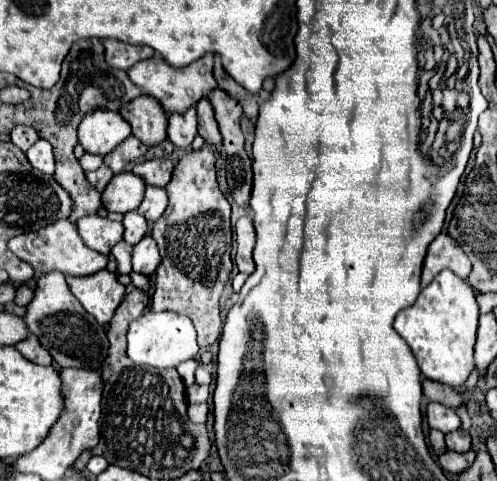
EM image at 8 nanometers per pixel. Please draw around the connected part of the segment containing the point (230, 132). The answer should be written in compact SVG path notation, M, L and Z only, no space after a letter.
M221 88L209 92L209 102L213 104L215 110L215 118L219 122L219 130L223 134L223 138L231 138L229 142L233 142L233 138L243 138L243 132L239 128L239 118L243 114L239 102L235 98L231 98L229 94L225 94Z

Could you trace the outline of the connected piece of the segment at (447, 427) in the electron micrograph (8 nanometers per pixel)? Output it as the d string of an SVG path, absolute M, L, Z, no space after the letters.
M431 402L427 406L427 422L429 422L431 428L441 430L443 434L453 432L453 430L457 430L461 426L461 420L455 414L455 410L447 408L443 404L437 404L437 402Z

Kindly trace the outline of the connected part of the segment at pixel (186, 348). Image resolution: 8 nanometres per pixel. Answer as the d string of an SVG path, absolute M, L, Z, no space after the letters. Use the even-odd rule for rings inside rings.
M145 312L135 322L131 322L127 331L127 356L135 364L155 366L155 368L175 368L181 362L195 358L199 344L195 340L195 328L189 316L177 312Z

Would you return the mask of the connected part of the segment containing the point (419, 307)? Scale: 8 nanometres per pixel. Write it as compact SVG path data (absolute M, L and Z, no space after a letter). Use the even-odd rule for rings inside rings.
M443 270L435 280L421 290L413 306L401 310L395 318L395 330L409 344L421 374L429 380L461 386L473 370L473 346L477 340L479 306L473 288L449 270Z

